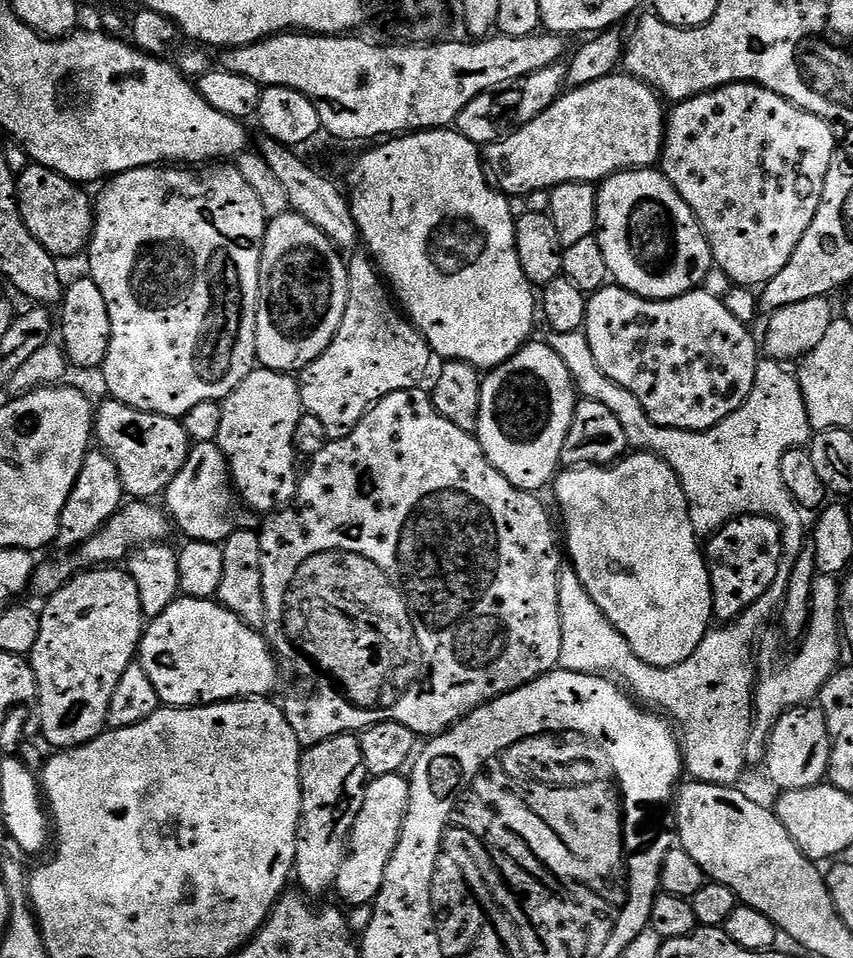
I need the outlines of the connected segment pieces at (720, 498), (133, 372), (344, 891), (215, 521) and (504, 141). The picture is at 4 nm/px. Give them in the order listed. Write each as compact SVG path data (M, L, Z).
M582 330L570 334L552 332L547 337L549 348L566 362L577 393L583 399L597 400L614 413L622 422L626 438L633 449L653 452L661 456L678 474L682 490L688 499L690 522L697 537L708 538L724 527L728 514L751 514L769 516L780 525L780 536L788 552L800 552L806 543L805 513L794 502L786 482L782 482L780 463L782 454L789 448L799 448L811 441L814 431L807 420L806 402L803 400L797 377L787 372L785 365L776 360L764 358L756 365L754 386L734 414L715 424L705 432L687 432L677 428L658 426L642 410L638 398L610 378L602 374L598 362L594 362L594 350L588 345L588 335Z
M153 166L151 168L135 168L129 172L122 172L119 176L113 176L103 185L104 189L100 192L100 197L94 200L94 227L92 229L92 238L86 249L86 257L88 256L88 268L90 271L90 279L96 283L98 290L102 290L102 298L106 298L106 310L110 314L110 342L106 350L106 358L102 365L102 373L104 372L104 384L108 387L107 395L111 399L122 402L126 406L130 406L134 410L142 410L143 412L153 412L154 414L162 414L163 416L175 416L183 418L186 410L198 406L198 402L210 402L211 400L223 402L229 394L240 385L245 378L257 367L256 362L256 307L260 301L260 255L262 254L262 242L264 235L268 229L269 217L265 216L262 210L262 202L258 202L258 194L254 194L254 190L250 190L250 186L246 182L246 178L242 178L242 174L235 166L200 166L193 170L188 166Z
M386 774L369 779L362 810L358 810L352 836L348 839L348 856L342 862L342 870L338 870L334 889L335 895L340 895L348 906L372 904L382 890L386 866L390 866L390 858L394 858L394 850L402 834L409 798L408 780L403 775Z
M193 443L188 450L186 466L178 470L178 478L170 482L167 492L163 493L163 503L171 523L180 527L180 532L189 541L201 540L211 544L223 545L230 534L241 527L241 501L232 482L232 471L228 468L226 458L220 445Z
M613 74L581 88L572 88L530 123L519 125L483 149L484 177L507 197L524 197L534 190L551 190L566 182L599 182L630 168L652 168L664 147L666 108L663 106L656 91L627 74Z

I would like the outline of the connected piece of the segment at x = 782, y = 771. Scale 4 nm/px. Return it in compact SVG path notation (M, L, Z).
M801 706L786 710L776 720L764 750L762 768L768 771L768 780L780 792L806 790L825 783L830 766L832 739L826 726L824 711L819 706Z

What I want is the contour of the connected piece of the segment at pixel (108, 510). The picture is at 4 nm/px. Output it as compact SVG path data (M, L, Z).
M90 450L86 454L86 458L82 462L82 470L78 470L78 482L74 482L74 490L70 490L70 498L66 498L66 506L62 510L62 514L60 515L60 521L58 522L58 534L56 535L54 544L55 547L60 547L60 550L74 550L78 548L80 545L84 544L85 541L90 539L90 537L100 528L103 528L105 524L107 524L108 519L110 519L119 508L125 503L126 493L124 491L124 487L122 486L122 478L118 474L118 466L114 466L114 462L108 456L107 452L103 450Z

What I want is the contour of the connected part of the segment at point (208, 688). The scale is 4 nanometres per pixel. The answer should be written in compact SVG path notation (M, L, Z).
M184 596L166 606L162 614L151 617L140 637L138 662L146 670L150 682L154 682L161 705L169 708L200 708L204 704L223 704L226 700L268 698L276 688L278 661L268 641L215 599L195 600L192 596Z

